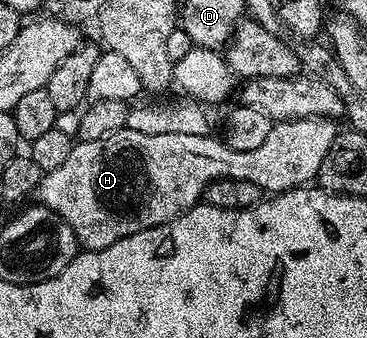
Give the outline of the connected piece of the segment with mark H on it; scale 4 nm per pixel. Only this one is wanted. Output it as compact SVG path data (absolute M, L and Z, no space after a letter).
M310 118L307 120L282 120L280 122L274 123L273 129L271 130L271 134L267 134L267 139L264 140L261 145L258 146L256 150L231 150L231 146L227 146L224 142L224 139L218 138L216 140L216 135L210 134L208 136L200 136L199 134L179 134L179 133L163 133L163 134L155 134L152 136L151 134L143 134L140 133L139 130L131 130L125 127L123 130L119 130L115 134L111 134L107 138L99 138L99 142L87 142L86 140L82 140L80 142L74 143L73 149L71 150L71 154L67 154L66 160L62 162L60 166L55 166L55 170L51 170L50 172L44 173L41 177L41 185L38 186L37 191L35 193L36 199L40 201L40 203L44 204L45 207L52 210L52 212L57 212L59 214L59 218L63 218L68 222L71 226L71 230L75 230L75 234L77 235L77 243L80 245L82 249L94 252L95 250L103 250L107 246L111 246L111 242L119 242L119 238L123 238L124 236L130 236L131 234L135 234L139 230L147 230L148 228L154 228L155 226L159 226L160 224L168 224L169 221L174 220L176 216L179 215L180 212L185 212L189 208L194 208L197 203L204 197L205 188L211 182L215 182L216 180L238 180L239 182L255 182L255 186L259 186L261 188L262 193L265 194L276 194L278 192L289 192L292 188L300 188L302 186L308 185L310 182L316 181L317 171L323 163L323 158L327 155L327 150L330 150L332 143L336 141L336 138L339 133L339 128L333 124L334 121L329 118Z

